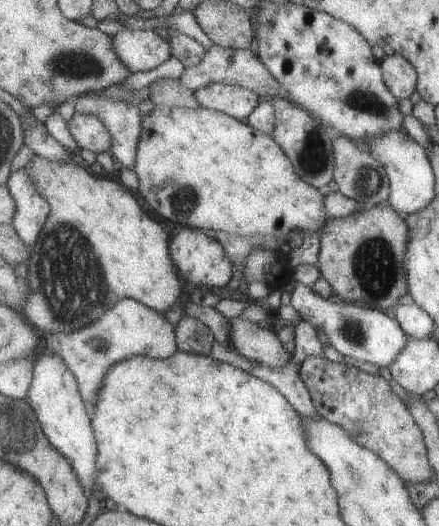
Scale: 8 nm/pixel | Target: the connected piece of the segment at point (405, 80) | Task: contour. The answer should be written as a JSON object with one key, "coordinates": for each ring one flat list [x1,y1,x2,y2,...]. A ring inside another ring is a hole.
{"coordinates":[[396,53,387,56,381,64,388,89,399,100,412,97,412,93,417,91,418,85,416,66,412,65,412,62,408,61,406,57]]}

